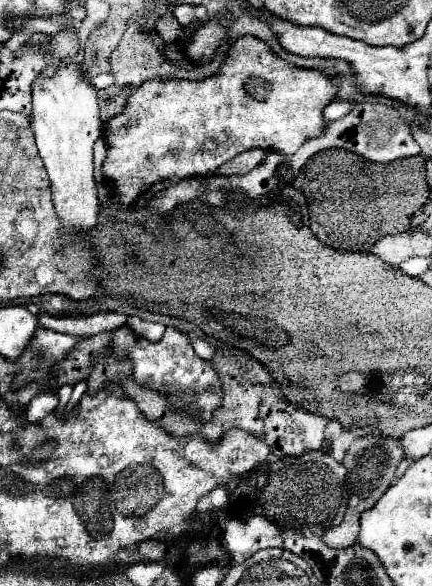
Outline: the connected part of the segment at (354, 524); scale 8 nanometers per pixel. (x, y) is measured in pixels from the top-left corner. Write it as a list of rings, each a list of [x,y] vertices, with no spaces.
[[[370,433],[364,437],[358,437],[356,441],[352,441],[352,445],[348,447],[346,455],[344,455],[344,467],[346,467],[346,489],[348,489],[348,509],[346,515],[342,519],[340,525],[326,529],[326,533],[322,535],[324,543],[328,547],[350,547],[356,543],[356,537],[360,533],[360,515],[362,511],[374,507],[374,503],[380,499],[380,495],[390,487],[392,477],[396,473],[398,463],[404,459],[404,451],[402,451],[402,441],[400,439],[392,439],[392,437],[384,437],[380,433]]]

